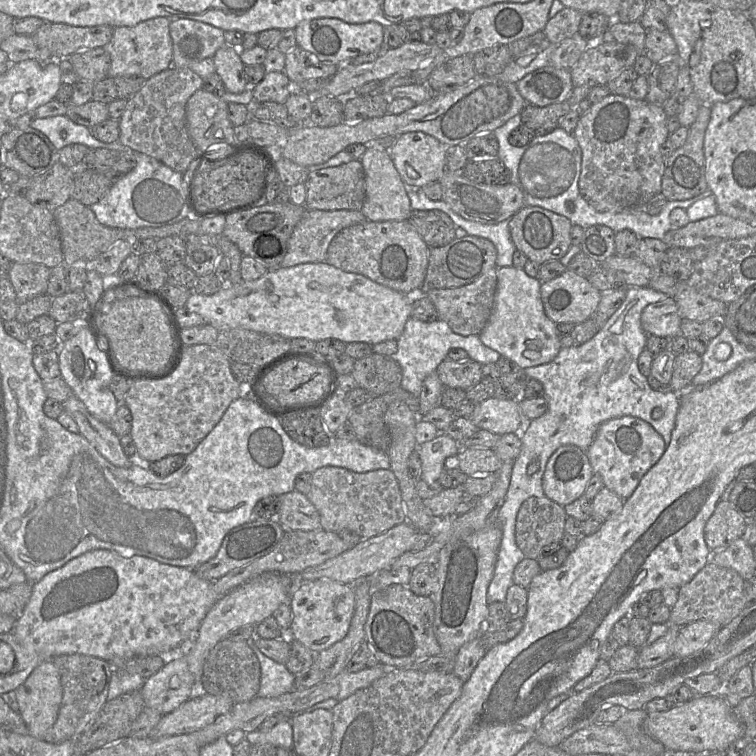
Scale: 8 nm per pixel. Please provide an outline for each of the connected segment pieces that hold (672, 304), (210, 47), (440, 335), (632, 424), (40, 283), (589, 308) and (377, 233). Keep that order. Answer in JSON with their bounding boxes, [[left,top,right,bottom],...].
[[641,297,683,339],[169,18,225,68],[391,317,501,397],[586,416,666,501],[8,263,51,302],[541,269,601,324],[325,221,429,295]]

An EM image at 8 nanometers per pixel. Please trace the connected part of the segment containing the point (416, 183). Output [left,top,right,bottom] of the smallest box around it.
[389,131,447,188]

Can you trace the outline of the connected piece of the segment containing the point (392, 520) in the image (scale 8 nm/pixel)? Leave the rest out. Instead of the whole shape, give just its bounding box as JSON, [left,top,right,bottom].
[306,467,407,539]

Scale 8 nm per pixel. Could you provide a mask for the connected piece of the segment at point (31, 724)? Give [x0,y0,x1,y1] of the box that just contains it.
[15,660,62,740]

